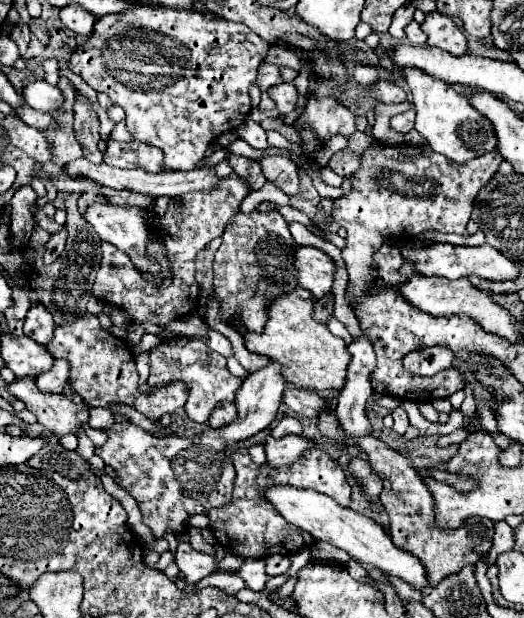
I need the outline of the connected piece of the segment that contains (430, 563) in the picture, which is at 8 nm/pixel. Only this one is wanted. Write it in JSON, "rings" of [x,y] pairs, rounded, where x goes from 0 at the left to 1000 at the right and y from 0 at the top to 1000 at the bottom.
{"rings":[[[630,655],[626,662],[618,662],[607,672],[607,697],[615,707],[626,707],[626,710],[641,714],[645,720],[676,720],[691,733],[702,736],[702,749],[706,749],[710,762],[729,775],[733,791],[725,798],[725,811],[733,817],[733,827],[744,833],[748,879],[760,888],[771,888],[805,908],[805,914],[813,921],[813,934],[817,934],[817,950],[836,947],[836,940],[844,940],[844,934],[851,934],[859,927],[874,927],[874,921],[882,921],[885,914],[908,914],[912,901],[920,901],[924,895],[935,892],[939,869],[943,869],[939,843],[901,837],[878,856],[847,859],[847,856],[821,853],[828,846],[828,807],[821,804],[821,794],[813,794],[813,785],[798,772],[798,762],[786,756],[782,739],[744,727],[733,714],[725,714],[710,704],[664,707],[645,684],[637,655]]]}

